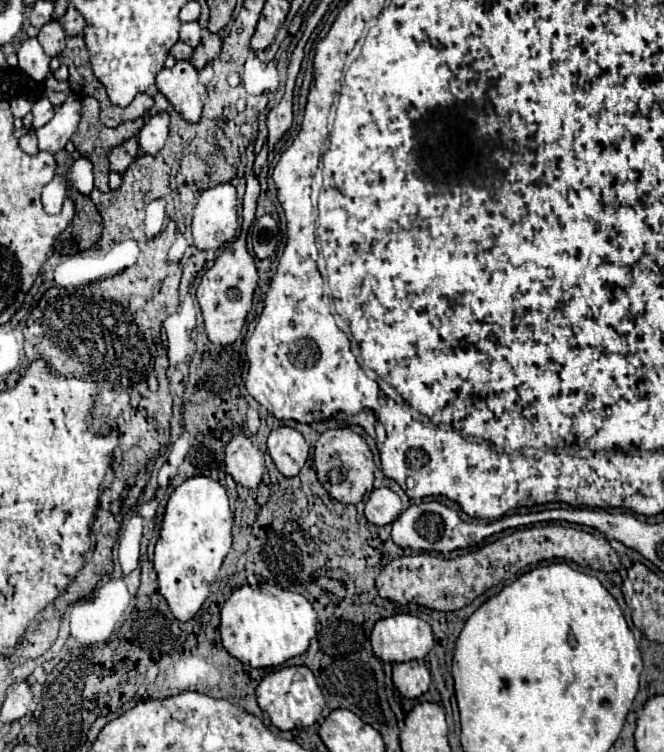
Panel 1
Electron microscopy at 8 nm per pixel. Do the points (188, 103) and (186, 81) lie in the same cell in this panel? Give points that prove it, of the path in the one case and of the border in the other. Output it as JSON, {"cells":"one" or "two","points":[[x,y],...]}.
{"cells":"one","points":[[191,93]]}

